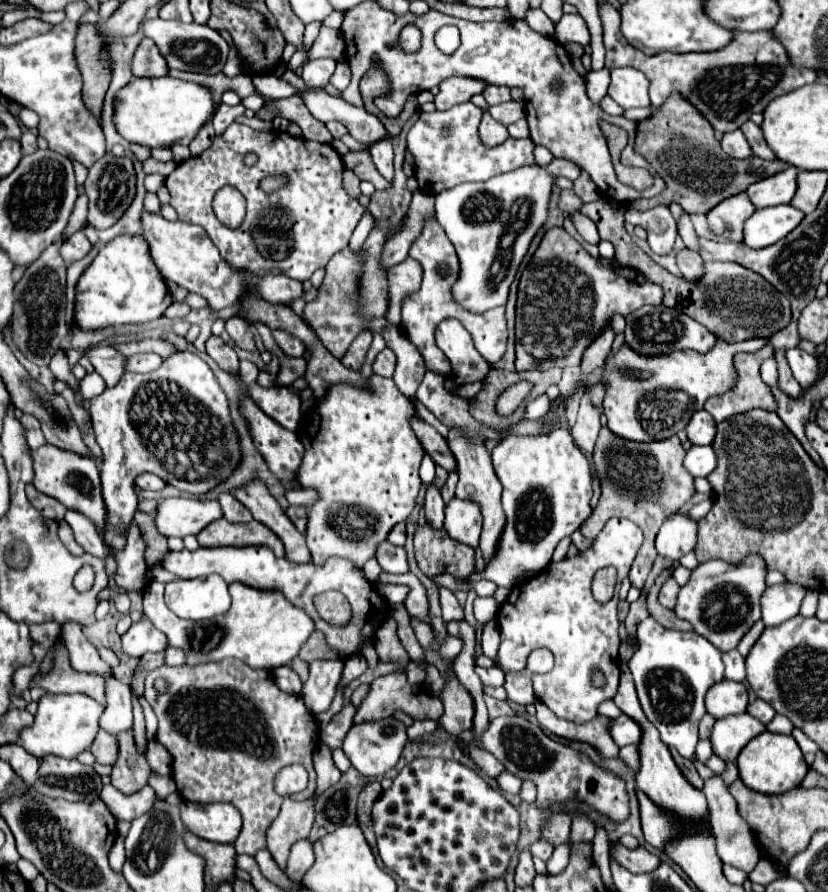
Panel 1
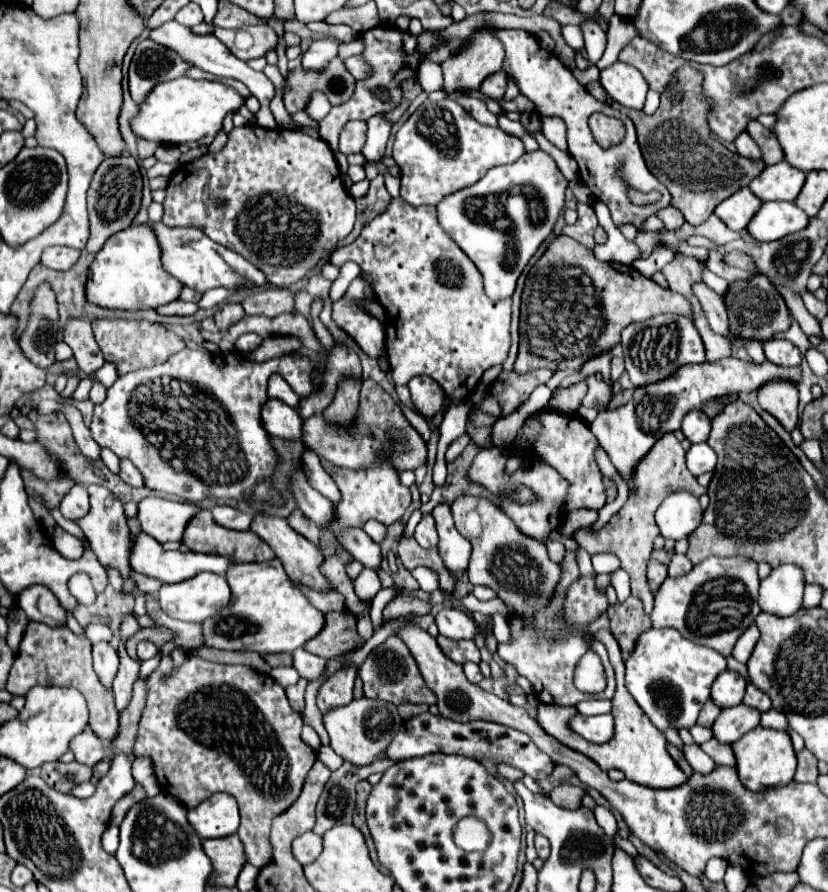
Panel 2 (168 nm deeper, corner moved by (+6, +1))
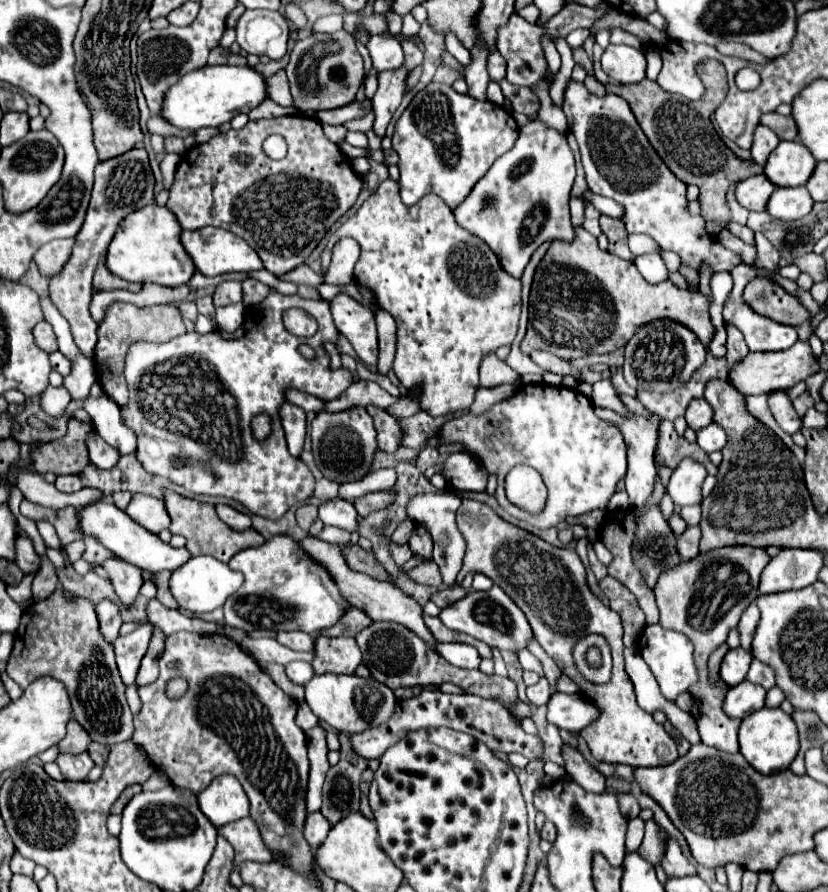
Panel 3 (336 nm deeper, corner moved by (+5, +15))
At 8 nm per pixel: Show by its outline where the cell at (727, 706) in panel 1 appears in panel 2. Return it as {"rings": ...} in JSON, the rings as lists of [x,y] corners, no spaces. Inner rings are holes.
{"rings":[[[724,670],[714,680],[712,690],[710,690],[710,698],[718,708],[730,708],[730,706],[742,704],[744,690],[746,690],[746,680],[732,670]]]}

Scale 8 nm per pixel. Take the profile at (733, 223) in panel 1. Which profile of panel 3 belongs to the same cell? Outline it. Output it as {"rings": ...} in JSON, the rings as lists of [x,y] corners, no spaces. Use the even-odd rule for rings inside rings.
{"rings":[[[759,174],[759,176],[751,176],[751,178],[745,178],[737,184],[737,200],[741,206],[745,206],[747,210],[765,210],[767,202],[769,202],[769,196],[775,192],[775,184],[765,176],[765,174]]]}

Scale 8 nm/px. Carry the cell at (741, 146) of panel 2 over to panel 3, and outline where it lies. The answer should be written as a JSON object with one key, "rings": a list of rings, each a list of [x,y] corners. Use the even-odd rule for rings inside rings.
{"rings":[[[757,126],[753,148],[751,148],[751,158],[757,160],[759,166],[765,166],[769,154],[777,148],[777,144],[779,144],[779,138],[773,130],[769,130],[765,126]]]}

